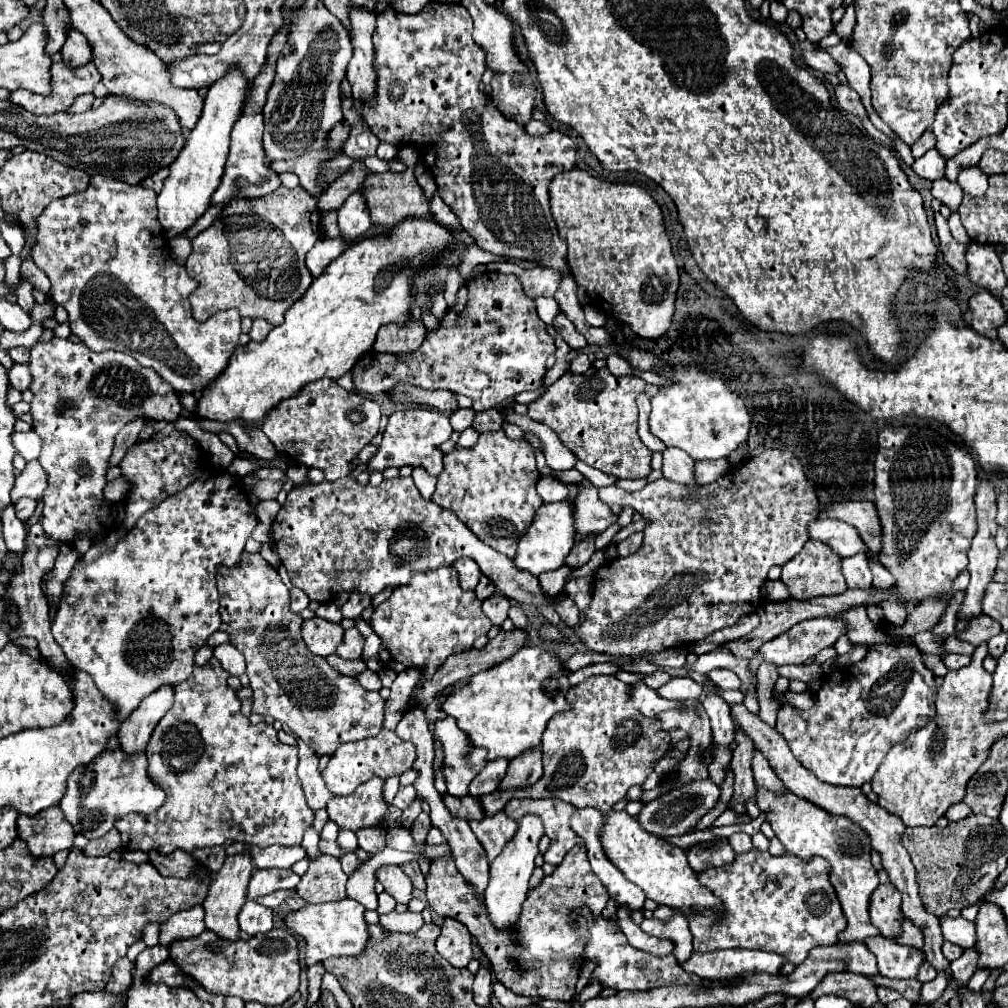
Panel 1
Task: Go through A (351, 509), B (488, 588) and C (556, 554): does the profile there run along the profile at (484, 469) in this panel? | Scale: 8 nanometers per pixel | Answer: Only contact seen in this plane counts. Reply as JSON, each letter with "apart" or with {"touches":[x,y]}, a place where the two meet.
{"A":{"touches":[470,529]},"B":"apart","C":{"touches":[526,530]}}

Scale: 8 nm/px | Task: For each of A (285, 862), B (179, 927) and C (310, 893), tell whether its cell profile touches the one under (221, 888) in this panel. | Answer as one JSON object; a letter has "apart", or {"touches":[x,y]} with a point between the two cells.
{"A":{"touches":[248,856]},"B":{"touches":[203,916]},"C":"apart"}

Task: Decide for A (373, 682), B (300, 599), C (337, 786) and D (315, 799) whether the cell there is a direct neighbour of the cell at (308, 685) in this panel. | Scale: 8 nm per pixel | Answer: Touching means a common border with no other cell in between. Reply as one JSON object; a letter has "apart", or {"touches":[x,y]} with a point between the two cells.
{"A":{"touches":[363,686]},"B":{"touches":[289,604]},"C":{"touches":[355,740]},"D":{"touches":[308,744]}}

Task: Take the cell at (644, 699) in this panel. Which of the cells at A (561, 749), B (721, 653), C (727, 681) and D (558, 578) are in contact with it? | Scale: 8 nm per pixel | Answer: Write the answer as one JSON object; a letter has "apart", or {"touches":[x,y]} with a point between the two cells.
{"A":{"touches":[637,705]},"B":"apart","C":"apart","D":"apart"}

